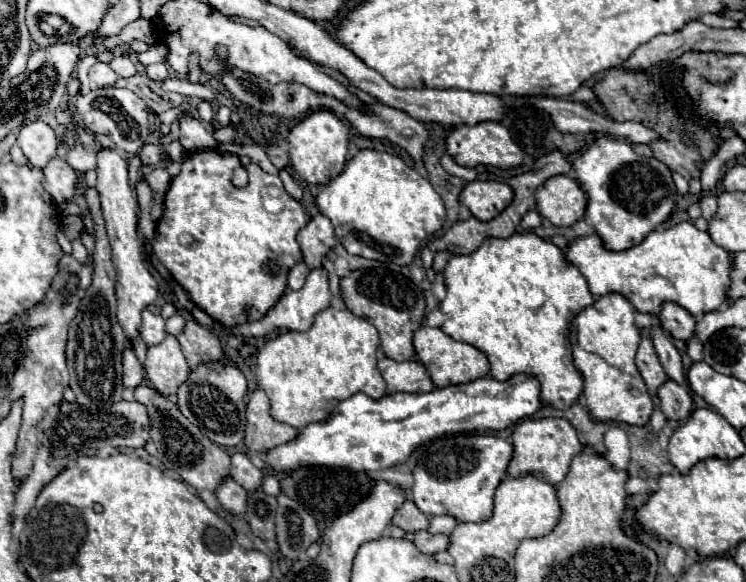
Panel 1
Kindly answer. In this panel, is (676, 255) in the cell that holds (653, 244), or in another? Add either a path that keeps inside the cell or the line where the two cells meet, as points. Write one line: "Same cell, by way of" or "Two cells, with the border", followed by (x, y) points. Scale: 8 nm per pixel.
Same cell, by way of (664, 250)

